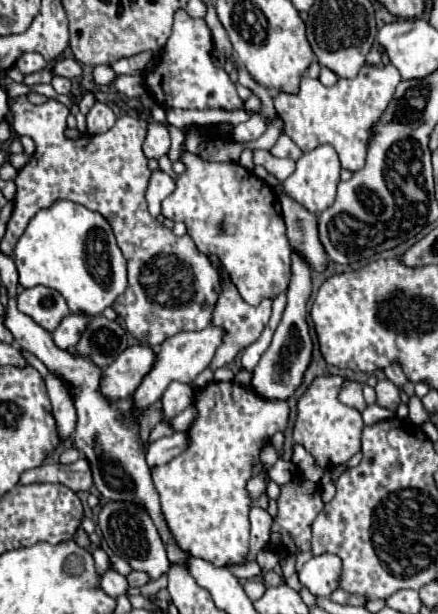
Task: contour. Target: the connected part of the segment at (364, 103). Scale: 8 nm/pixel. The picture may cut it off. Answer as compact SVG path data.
M375 41L372 49L382 55L381 65L363 65L359 75L353 79L339 79L333 87L325 87L319 79L303 75L301 89L297 95L279 93L273 103L277 115L285 121L285 133L303 149L311 151L317 145L329 143L335 147L341 159L341 167L359 171L365 163L365 147L369 141L369 127L379 121L381 113L393 99L395 87L401 81L399 71L390 63L383 47Z

